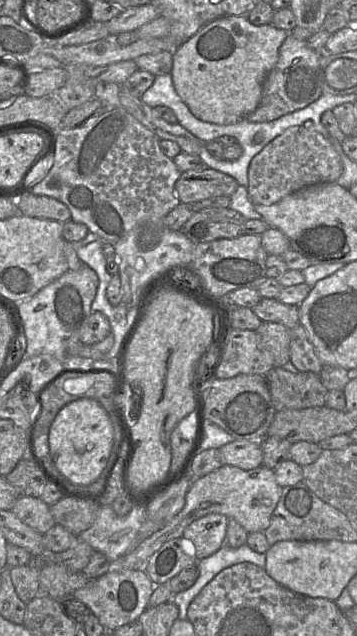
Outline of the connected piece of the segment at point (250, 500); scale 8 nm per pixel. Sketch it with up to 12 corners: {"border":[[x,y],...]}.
{"border":[[231,465],[196,480],[183,509],[108,572],[144,569],[193,521],[216,513],[248,533],[270,525],[274,470]]}

